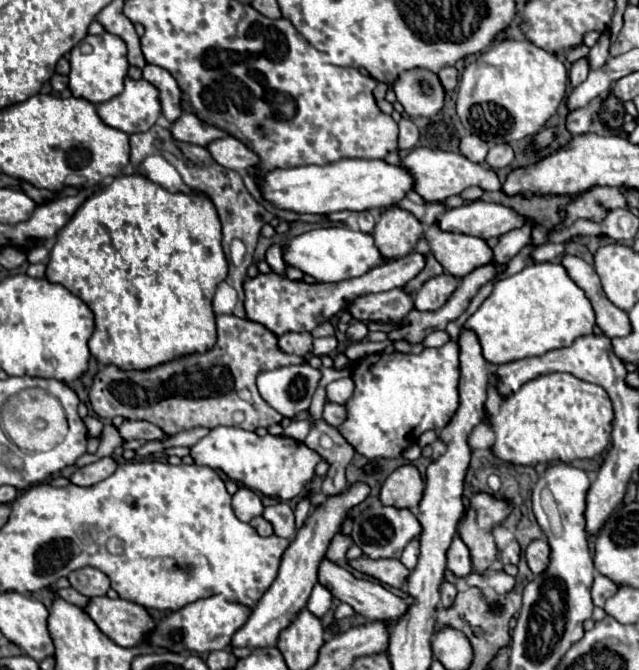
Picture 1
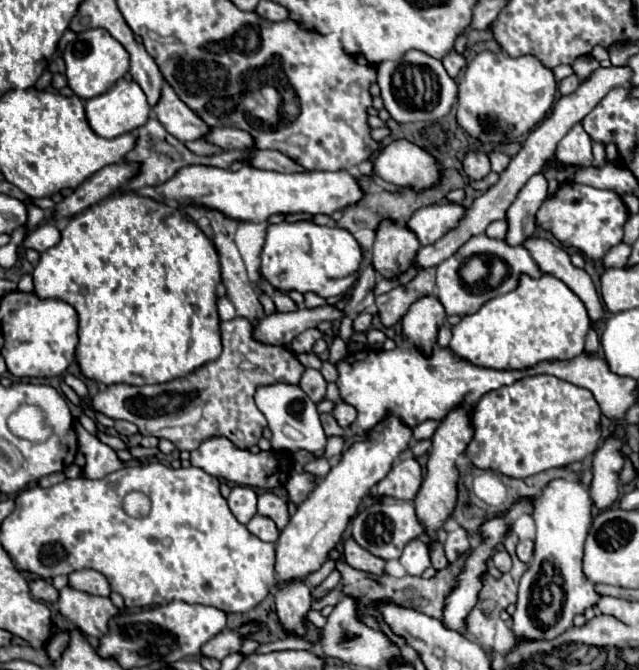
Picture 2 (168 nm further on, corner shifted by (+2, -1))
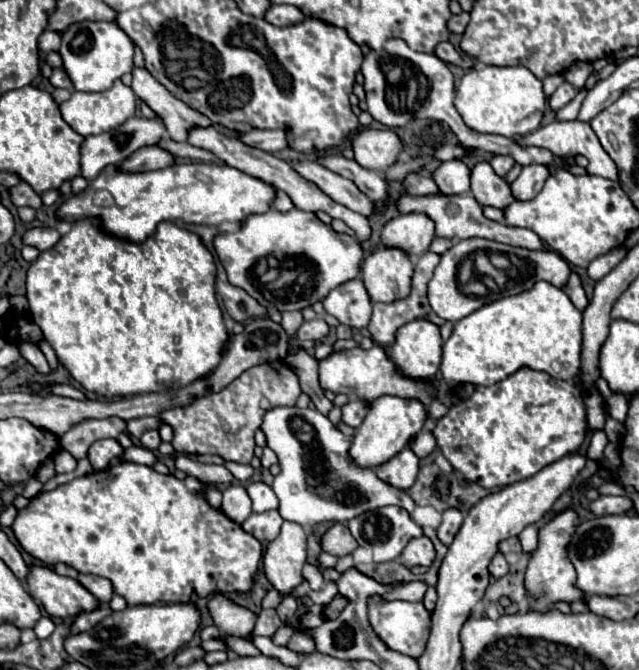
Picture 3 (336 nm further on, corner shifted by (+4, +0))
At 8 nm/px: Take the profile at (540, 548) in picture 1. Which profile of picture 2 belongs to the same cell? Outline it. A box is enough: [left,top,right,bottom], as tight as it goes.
[517,540,533,564]

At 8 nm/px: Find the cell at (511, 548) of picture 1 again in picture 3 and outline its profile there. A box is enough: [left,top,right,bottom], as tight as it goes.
[489,553,509,577]

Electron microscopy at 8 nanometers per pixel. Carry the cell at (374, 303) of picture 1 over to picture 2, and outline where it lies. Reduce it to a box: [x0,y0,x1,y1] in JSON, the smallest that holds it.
[253,306,341,346]

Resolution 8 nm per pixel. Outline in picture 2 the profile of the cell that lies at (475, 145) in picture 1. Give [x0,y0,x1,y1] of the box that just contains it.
[463,150,491,180]

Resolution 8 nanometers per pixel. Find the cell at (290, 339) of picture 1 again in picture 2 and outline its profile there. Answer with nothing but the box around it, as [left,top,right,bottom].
[291,328,323,352]

